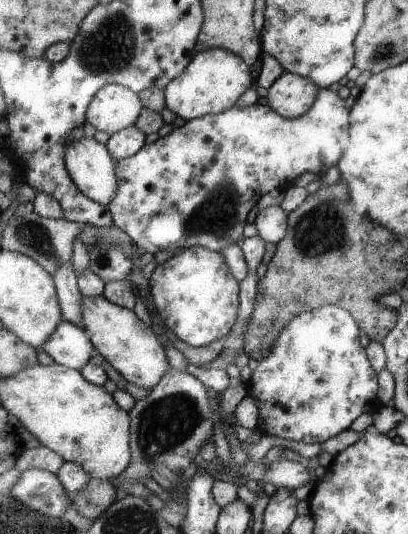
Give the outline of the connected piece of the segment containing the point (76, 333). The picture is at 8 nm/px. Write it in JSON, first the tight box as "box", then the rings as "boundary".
{"box":[40,320,96,370],"boundary":[[[64,320],[60,321],[56,331],[40,350],[46,351],[56,364],[76,370],[82,369],[96,353],[88,333],[78,325]]]}

